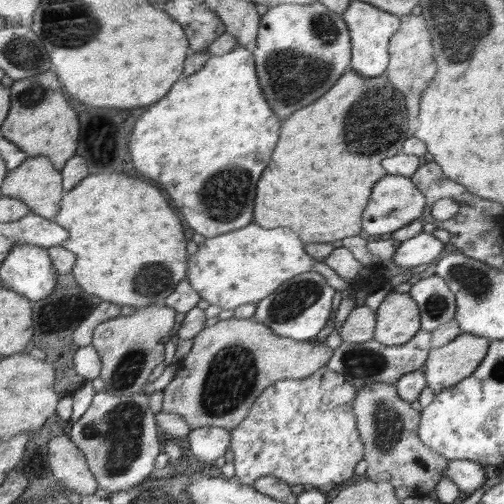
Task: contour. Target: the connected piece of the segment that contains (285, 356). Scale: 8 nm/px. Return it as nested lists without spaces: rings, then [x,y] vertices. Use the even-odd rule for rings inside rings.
[[[232,317],[221,320],[201,330],[192,339],[192,348],[181,360],[182,364],[176,372],[176,377],[162,390],[164,399],[161,411],[179,414],[192,429],[209,426],[231,431],[246,418],[262,390],[284,379],[301,379],[313,375],[326,366],[332,356],[332,348],[322,346],[322,342],[298,341],[280,336],[253,318]]]

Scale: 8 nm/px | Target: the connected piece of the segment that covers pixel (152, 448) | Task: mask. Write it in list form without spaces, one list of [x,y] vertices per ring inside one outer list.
[[[100,376],[94,378],[92,384],[97,393],[87,411],[66,433],[86,456],[89,468],[97,479],[97,488],[110,493],[128,490],[150,475],[160,454],[157,422],[148,406],[149,395],[136,393],[118,396],[118,391],[110,394],[103,390],[105,382]]]

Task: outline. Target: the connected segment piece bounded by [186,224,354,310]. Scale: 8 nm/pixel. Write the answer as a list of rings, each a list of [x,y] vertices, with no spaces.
[[[250,224],[250,228],[240,228],[214,238],[206,238],[198,246],[198,251],[190,255],[186,278],[201,294],[202,299],[210,305],[217,304],[224,310],[248,303],[261,303],[282,283],[310,271],[325,276],[328,283],[340,292],[354,284],[353,279],[338,276],[329,265],[311,257],[306,246],[290,228],[264,230],[258,224]]]

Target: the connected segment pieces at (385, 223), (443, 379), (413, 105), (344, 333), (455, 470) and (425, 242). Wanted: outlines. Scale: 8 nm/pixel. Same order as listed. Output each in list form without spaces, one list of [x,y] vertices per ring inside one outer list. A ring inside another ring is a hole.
[[[387,174],[386,180],[378,180],[378,188],[374,188],[374,200],[369,201],[370,208],[365,208],[366,216],[361,216],[362,220],[366,220],[366,232],[370,235],[380,234],[384,237],[388,237],[394,231],[420,218],[427,206],[425,193],[410,178],[394,174]]]
[[[461,333],[440,348],[431,348],[422,366],[427,386],[436,395],[472,374],[488,352],[490,339]]]
[[[403,15],[400,17],[400,28],[390,38],[388,46],[389,63],[385,71],[386,80],[394,84],[406,98],[406,104],[410,104],[410,120],[416,120],[418,116],[418,102],[428,86],[428,82],[436,74],[437,62],[433,59],[432,52],[432,30],[428,30],[422,16]]]
[[[367,305],[354,307],[338,329],[343,343],[363,343],[373,338],[375,312]]]
[[[451,460],[446,470],[449,478],[458,486],[460,493],[470,496],[484,484],[486,480],[485,467],[471,460]]]
[[[420,232],[416,236],[401,242],[393,254],[395,266],[415,269],[428,266],[444,250],[445,244],[432,233]]]

